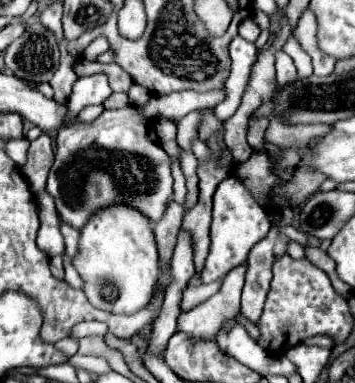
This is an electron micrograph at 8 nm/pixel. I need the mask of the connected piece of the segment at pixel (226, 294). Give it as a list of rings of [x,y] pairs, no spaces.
[[[236,266],[224,278],[222,288],[204,304],[182,312],[178,316],[176,332],[184,332],[196,340],[216,340],[216,332],[220,332],[226,320],[234,320],[240,312],[240,292],[244,286],[246,266]]]

